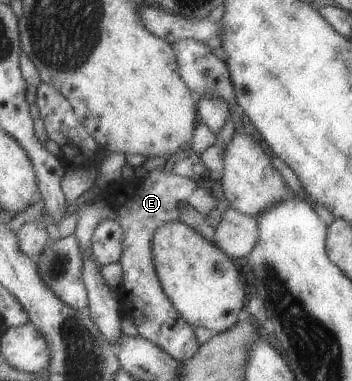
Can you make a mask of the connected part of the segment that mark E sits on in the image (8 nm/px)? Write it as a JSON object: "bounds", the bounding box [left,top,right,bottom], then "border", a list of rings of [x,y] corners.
{"bounds":[110,169,215,362],"border":[[[154,169],[145,172],[137,177],[136,183],[136,186],[129,186],[129,196],[125,194],[125,190],[123,190],[121,196],[119,196],[119,194],[113,196],[113,198],[115,198],[113,204],[117,202],[117,210],[115,213],[110,214],[119,222],[121,230],[123,230],[121,254],[117,259],[119,264],[121,264],[123,272],[121,290],[123,290],[123,294],[126,295],[121,295],[119,298],[121,304],[123,304],[123,308],[125,308],[125,315],[132,320],[140,337],[143,337],[147,342],[151,342],[151,344],[154,344],[157,348],[161,348],[165,354],[171,356],[171,358],[175,358],[177,362],[187,362],[187,360],[191,360],[192,356],[195,356],[195,353],[199,350],[199,344],[191,329],[192,326],[186,320],[183,320],[183,317],[175,310],[175,307],[169,302],[167,296],[163,294],[163,290],[155,274],[153,260],[151,260],[151,258],[153,258],[153,256],[151,256],[151,238],[153,238],[155,230],[157,230],[159,226],[163,226],[165,222],[173,222],[173,220],[179,221],[179,210],[177,207],[179,202],[191,206],[191,208],[194,208],[195,212],[199,212],[201,216],[209,216],[209,212],[211,212],[213,206],[215,206],[215,200],[213,200],[213,194],[210,194],[207,188],[199,186],[195,180],[185,178],[185,176],[167,174],[163,172],[163,169]]]}

